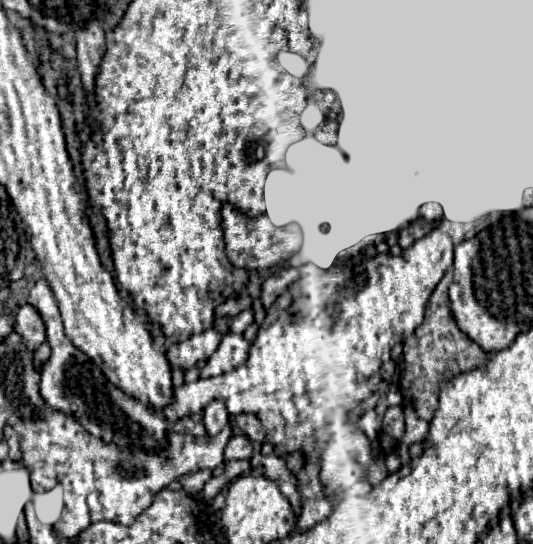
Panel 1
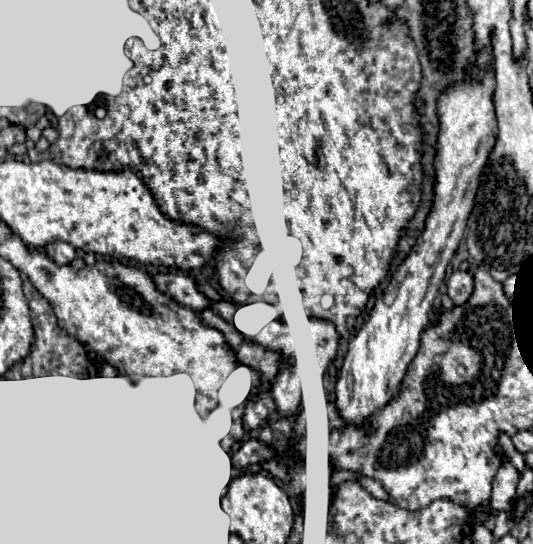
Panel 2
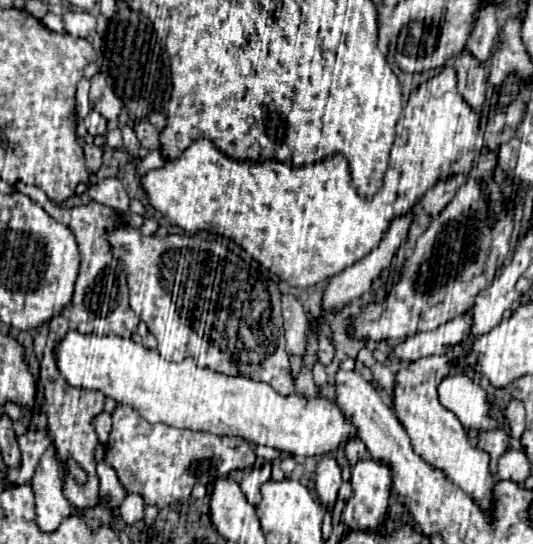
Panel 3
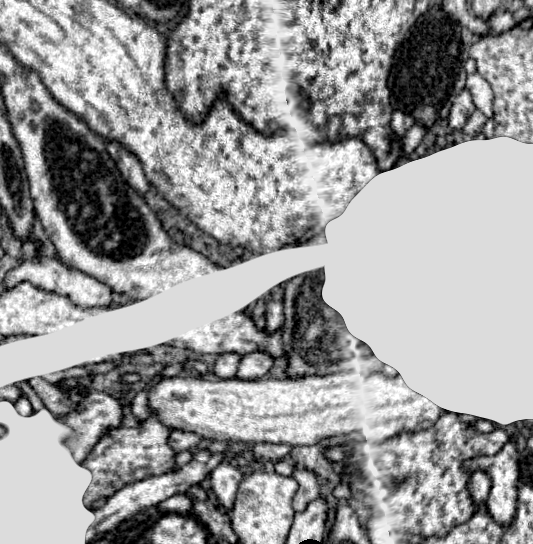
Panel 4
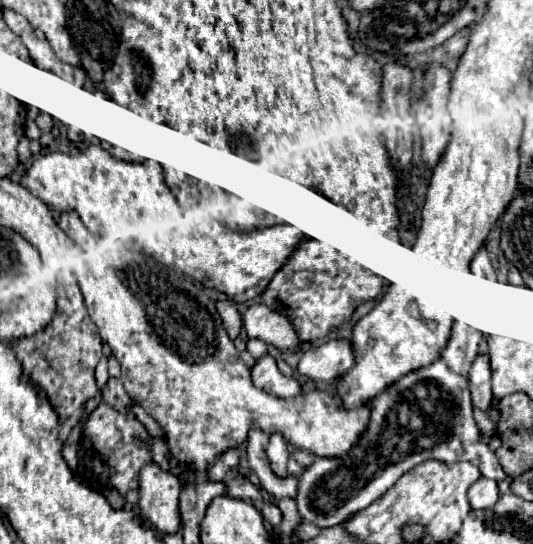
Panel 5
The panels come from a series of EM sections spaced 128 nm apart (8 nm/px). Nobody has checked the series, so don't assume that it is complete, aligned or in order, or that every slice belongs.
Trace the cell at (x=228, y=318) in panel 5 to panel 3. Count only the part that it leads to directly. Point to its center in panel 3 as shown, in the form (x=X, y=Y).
(x=292, y=311)

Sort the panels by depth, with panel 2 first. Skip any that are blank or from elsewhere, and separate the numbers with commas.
2, 1, 5, 3, 4

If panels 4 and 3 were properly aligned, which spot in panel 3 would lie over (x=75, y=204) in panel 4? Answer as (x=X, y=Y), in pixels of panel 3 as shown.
(x=472, y=253)

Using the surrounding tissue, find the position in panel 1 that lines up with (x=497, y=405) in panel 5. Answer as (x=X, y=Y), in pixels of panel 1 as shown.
(x=10, y=376)

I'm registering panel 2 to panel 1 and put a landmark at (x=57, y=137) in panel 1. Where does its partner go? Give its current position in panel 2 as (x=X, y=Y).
(x=432, y=119)

